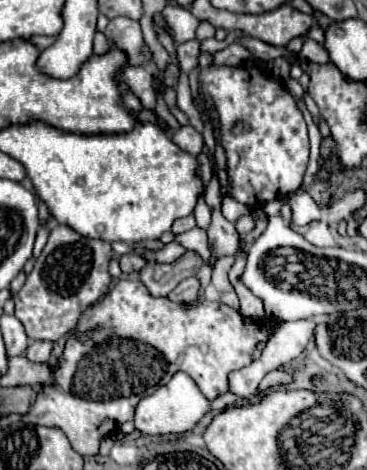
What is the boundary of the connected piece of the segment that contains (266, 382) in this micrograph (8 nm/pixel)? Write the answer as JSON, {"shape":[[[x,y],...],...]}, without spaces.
{"shape":[[[274,370],[274,372],[270,372],[270,374],[262,380],[260,390],[266,392],[266,390],[270,390],[270,388],[280,388],[282,384],[290,384],[290,382],[292,382],[292,374],[286,374],[286,372],[282,372],[282,370]]]}

